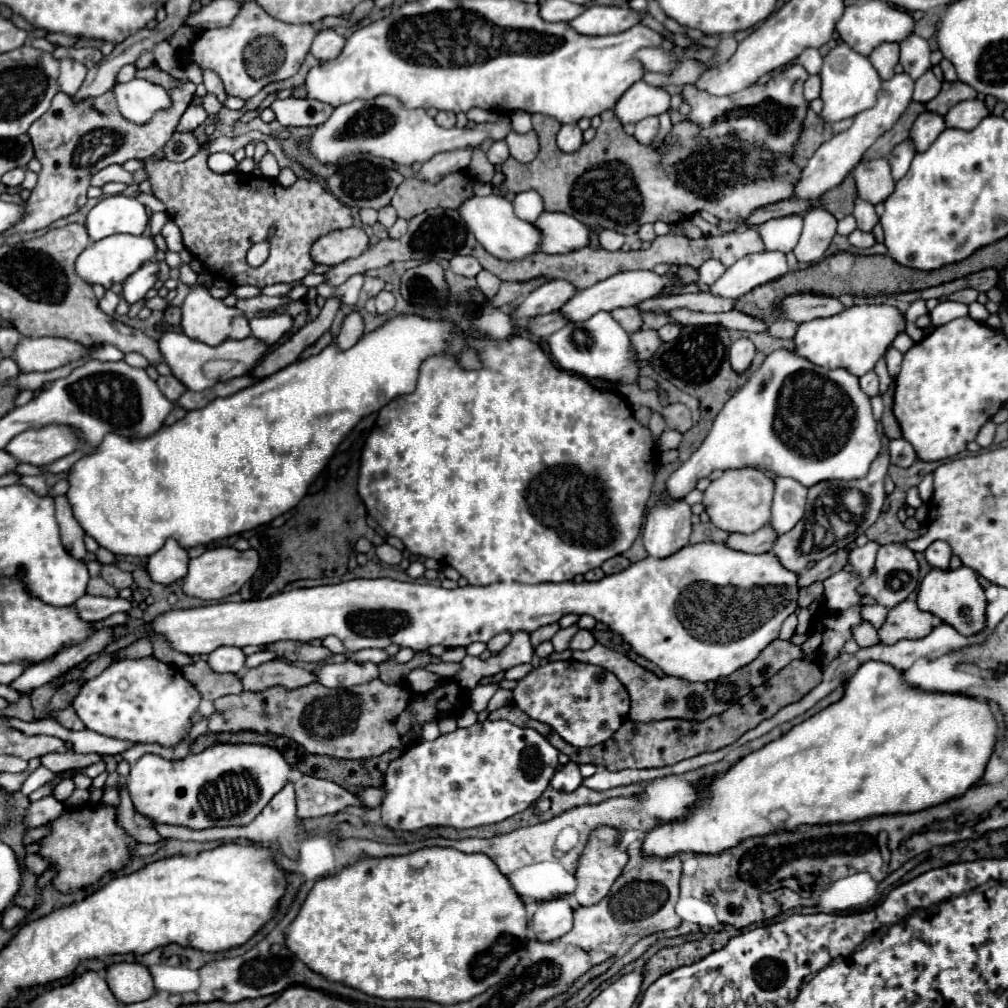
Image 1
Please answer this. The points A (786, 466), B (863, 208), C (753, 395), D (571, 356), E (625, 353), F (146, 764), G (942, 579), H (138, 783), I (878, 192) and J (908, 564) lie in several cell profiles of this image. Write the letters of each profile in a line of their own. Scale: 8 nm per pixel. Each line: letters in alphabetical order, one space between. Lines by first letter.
A C
B
D E
F H
G
I
J

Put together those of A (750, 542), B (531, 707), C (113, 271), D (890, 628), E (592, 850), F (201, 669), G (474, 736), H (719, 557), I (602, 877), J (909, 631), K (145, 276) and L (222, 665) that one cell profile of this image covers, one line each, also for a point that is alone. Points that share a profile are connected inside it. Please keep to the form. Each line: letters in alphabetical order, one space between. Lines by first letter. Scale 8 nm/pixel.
A
B
C
D J
E I
F
G
H
K
L

